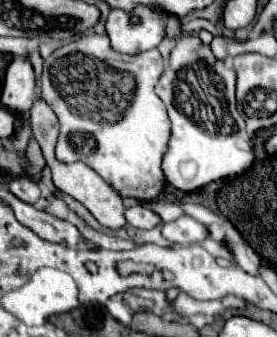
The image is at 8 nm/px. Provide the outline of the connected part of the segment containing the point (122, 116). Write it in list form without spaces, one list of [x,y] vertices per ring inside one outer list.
[[[106,34],[82,36],[44,60],[42,96],[60,120],[60,136],[56,144],[56,158],[62,162],[84,162],[96,170],[106,184],[120,196],[130,196],[140,202],[154,200],[164,188],[164,174],[160,168],[162,156],[168,148],[170,120],[164,102],[154,94],[154,84],[164,70],[164,60],[156,48],[138,52],[134,56],[112,50]]]

